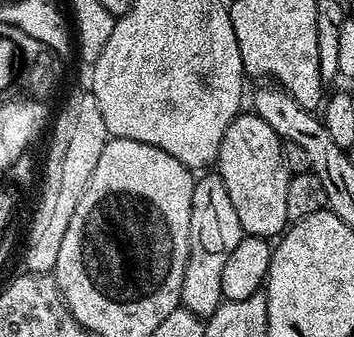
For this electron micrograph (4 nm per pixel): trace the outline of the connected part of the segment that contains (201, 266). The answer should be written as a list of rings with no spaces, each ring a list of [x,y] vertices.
[[[207,172],[196,177],[193,204],[189,208],[189,256],[179,296],[182,309],[204,320],[210,318],[220,302],[224,301],[221,271],[225,268],[225,260],[229,260],[229,252],[237,248],[244,236],[241,220],[237,220],[237,211],[233,209],[229,192],[225,192],[225,184],[218,173]]]

